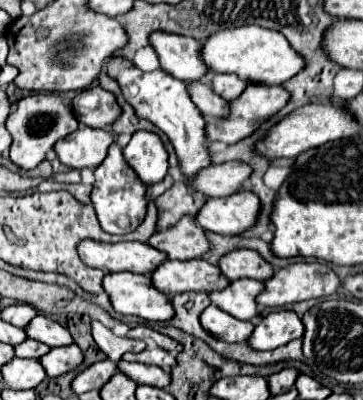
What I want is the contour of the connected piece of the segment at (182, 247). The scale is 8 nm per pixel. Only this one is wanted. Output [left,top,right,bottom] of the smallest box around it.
[147,216,209,260]

